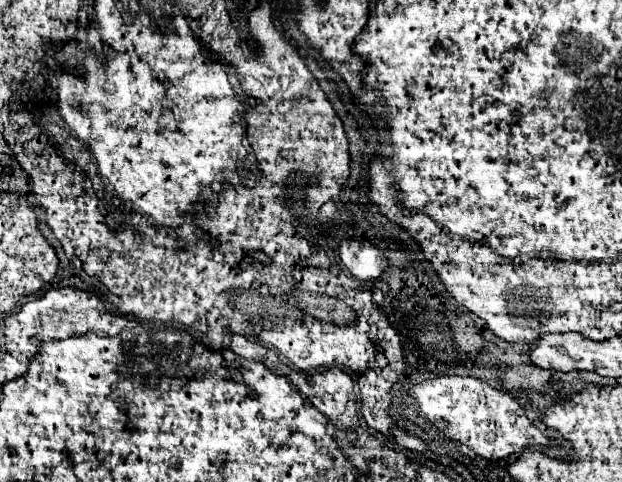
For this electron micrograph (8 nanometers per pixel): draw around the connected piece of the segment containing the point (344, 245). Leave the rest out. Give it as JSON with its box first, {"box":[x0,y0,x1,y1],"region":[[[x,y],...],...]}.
{"box":[338,240,388,280],"region":[[[342,240],[338,244],[342,264],[358,280],[378,280],[388,268],[388,258],[372,242],[364,240]]]}

